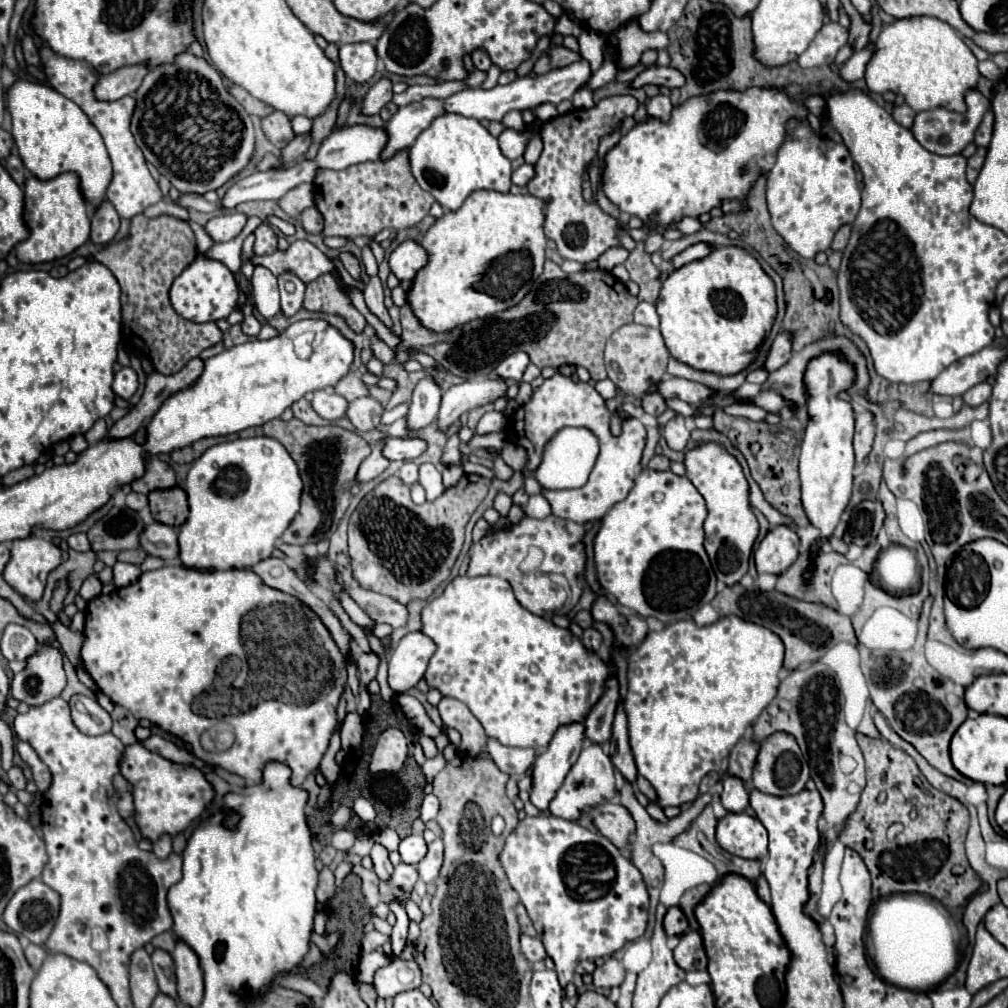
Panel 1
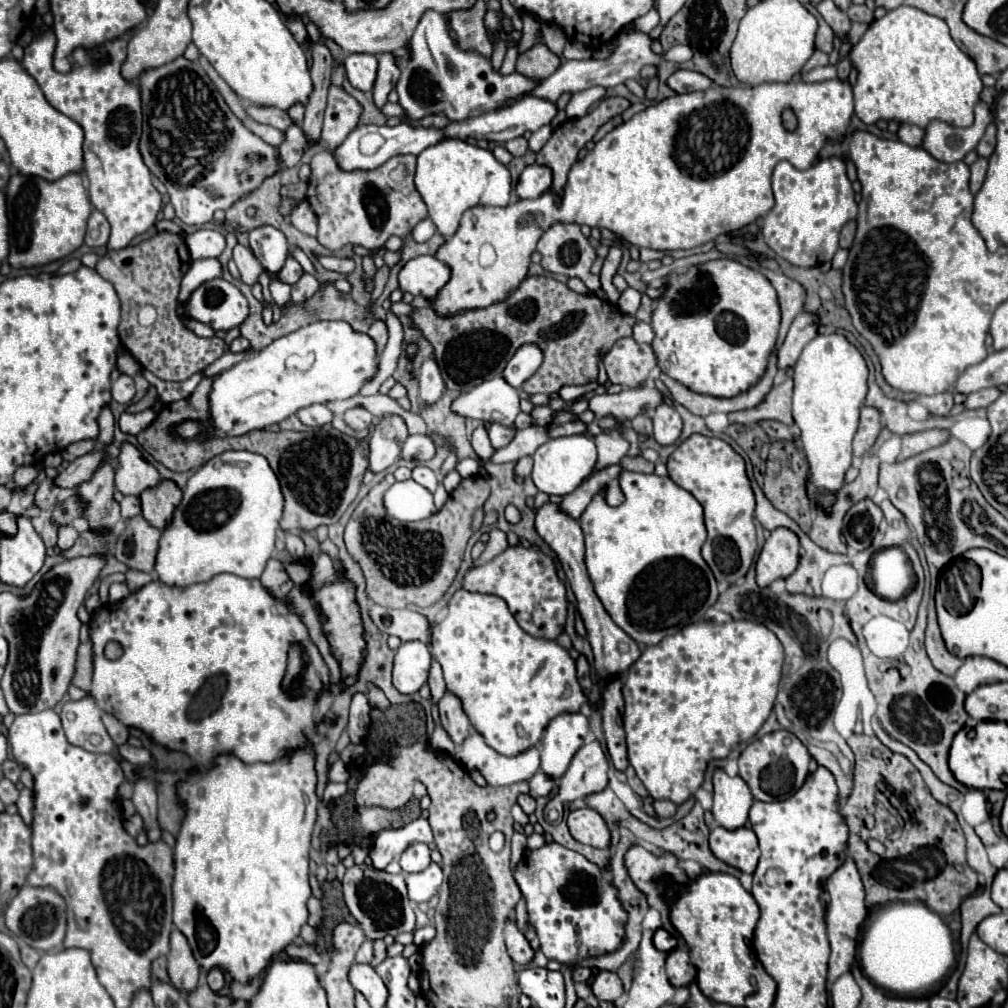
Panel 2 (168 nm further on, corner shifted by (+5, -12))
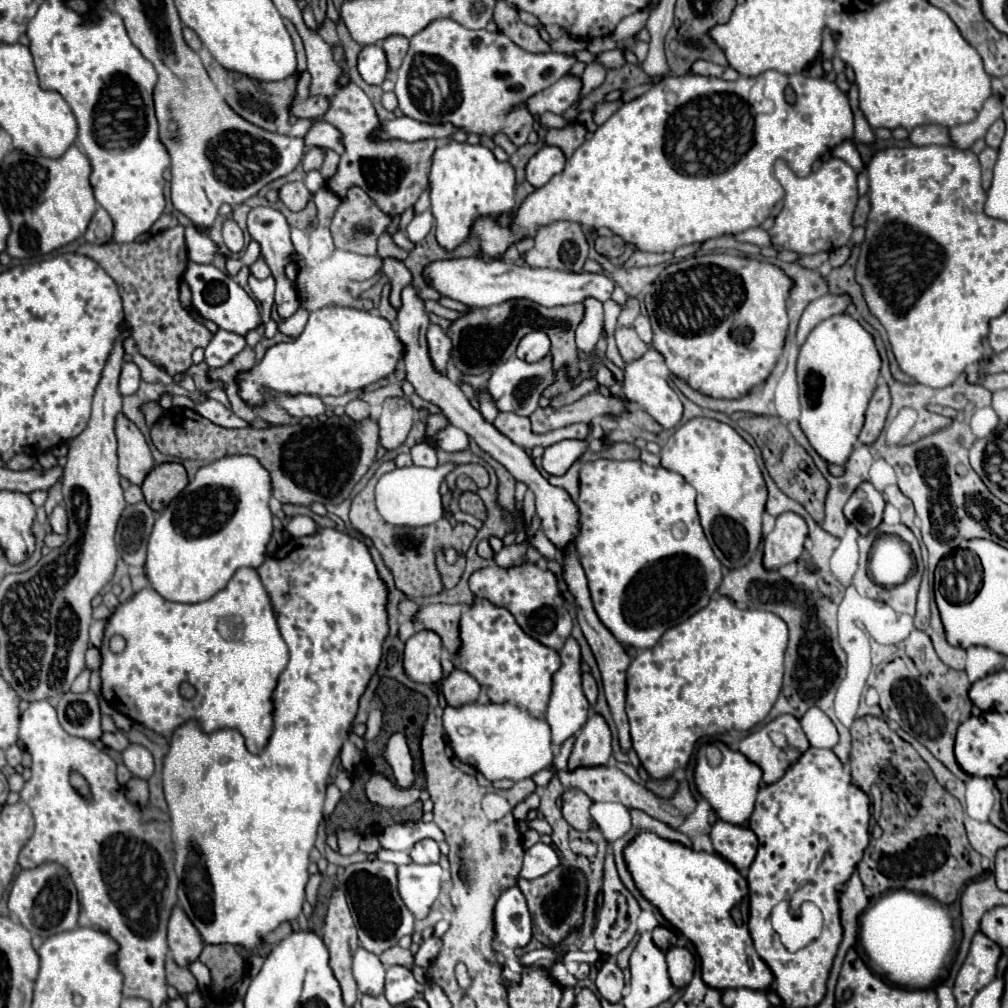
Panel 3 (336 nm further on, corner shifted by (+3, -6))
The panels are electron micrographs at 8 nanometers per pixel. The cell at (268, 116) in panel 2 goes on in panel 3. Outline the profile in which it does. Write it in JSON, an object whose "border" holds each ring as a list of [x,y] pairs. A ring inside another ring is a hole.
{"border":[[[310,96],[306,100],[294,100],[290,104],[290,114],[294,118],[322,118],[328,110],[328,100],[322,96]]]}

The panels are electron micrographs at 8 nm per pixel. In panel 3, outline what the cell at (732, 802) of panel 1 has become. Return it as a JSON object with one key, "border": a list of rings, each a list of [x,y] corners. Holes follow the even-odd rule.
{"border":[[[718,742],[718,748],[720,748],[724,758],[722,758],[722,764],[716,766],[716,768],[712,768],[706,762],[704,746],[698,750],[698,758],[696,758],[696,786],[698,786],[698,792],[710,802],[710,806],[714,808],[714,812],[718,814],[720,820],[730,822],[730,824],[746,824],[748,818],[754,812],[756,794],[758,794],[760,784],[762,784],[762,772],[756,764],[748,762],[740,752],[730,750],[722,742]]]}

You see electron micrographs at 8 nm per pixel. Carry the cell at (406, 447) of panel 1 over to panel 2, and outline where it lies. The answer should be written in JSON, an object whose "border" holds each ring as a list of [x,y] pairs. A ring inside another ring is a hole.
{"border":[[[408,436],[408,440],[402,446],[402,458],[406,460],[420,460],[426,462],[434,458],[436,444],[430,436]]]}

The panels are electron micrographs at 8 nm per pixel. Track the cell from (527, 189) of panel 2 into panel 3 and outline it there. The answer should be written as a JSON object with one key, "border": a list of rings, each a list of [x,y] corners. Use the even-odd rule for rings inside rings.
{"border":[[[546,146],[542,148],[536,156],[530,158],[528,166],[526,166],[526,180],[534,186],[540,188],[544,186],[552,176],[560,174],[562,168],[566,164],[564,154],[560,152],[560,148],[556,146]]]}

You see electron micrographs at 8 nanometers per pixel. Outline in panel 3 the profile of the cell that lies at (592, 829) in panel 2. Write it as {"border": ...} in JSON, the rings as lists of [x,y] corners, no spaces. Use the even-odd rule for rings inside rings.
{"border":[[[566,790],[562,794],[562,814],[564,814],[564,820],[576,828],[576,830],[588,830],[592,828],[592,816],[590,816],[590,806],[592,806],[592,800],[580,792],[580,790]]]}

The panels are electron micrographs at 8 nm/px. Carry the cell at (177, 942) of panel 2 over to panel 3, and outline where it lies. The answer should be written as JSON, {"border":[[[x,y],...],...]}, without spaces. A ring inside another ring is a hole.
{"border":[[[180,906],[174,908],[168,924],[168,946],[174,956],[174,962],[180,966],[190,966],[194,960],[198,960],[204,942],[198,934],[198,930],[192,926],[192,922],[186,918],[186,914],[180,910]]]}

